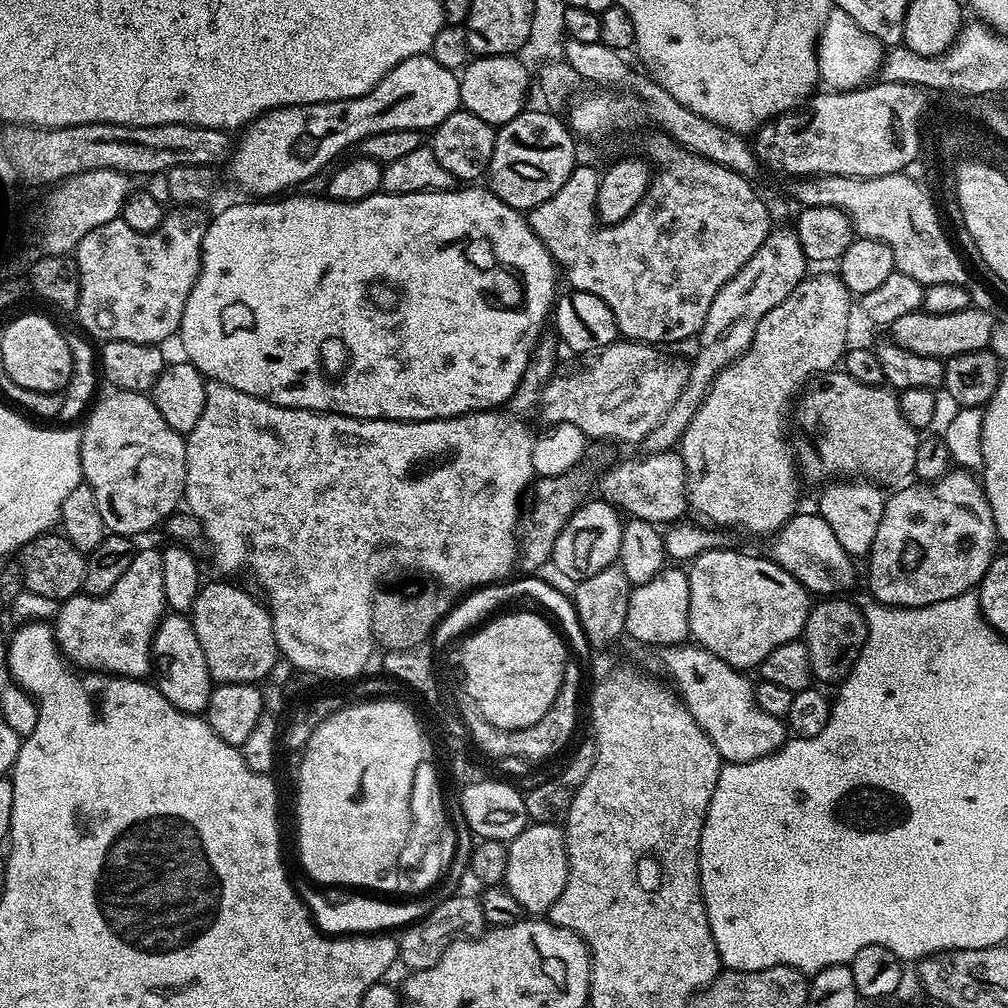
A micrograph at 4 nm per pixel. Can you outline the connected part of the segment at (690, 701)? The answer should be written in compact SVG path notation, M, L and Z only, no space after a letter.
M679 646L673 647L672 661L668 668L672 671L672 676L676 679L674 683L675 691L678 693L684 705L690 710L690 714L702 726L702 730L714 742L718 750L721 761L729 764L745 764L751 760L757 760L763 756L768 756L771 752L778 752L786 743L786 724L779 716L766 714L762 706L758 706L756 701L756 690L753 681L748 681L743 671L732 668L722 658L718 658L713 652L708 652L699 646Z

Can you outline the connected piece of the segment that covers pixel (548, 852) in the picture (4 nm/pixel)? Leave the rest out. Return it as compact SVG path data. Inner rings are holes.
M529 823L528 827L521 830L513 840L507 841L507 846L508 857L506 858L506 874L502 881L503 887L507 888L508 893L523 906L525 913L547 913L548 908L554 906L554 902L558 902L568 877L568 848L564 844L563 827L560 824Z

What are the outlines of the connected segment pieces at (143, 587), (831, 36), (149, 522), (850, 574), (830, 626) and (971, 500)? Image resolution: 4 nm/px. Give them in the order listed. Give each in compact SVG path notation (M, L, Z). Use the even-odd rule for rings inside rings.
M141 547L136 553L134 562L126 566L126 574L122 574L122 578L114 582L114 586L106 595L77 594L59 605L59 612L54 617L56 644L60 647L65 661L71 662L77 669L84 668L80 670L91 670L96 674L121 678L144 678L147 677L147 672L149 675L153 671L152 640L156 637L156 628L165 615L166 594L162 586L162 551Z
M833 7L816 42L816 61L820 71L819 83L833 92L851 92L867 85L879 73L885 55L885 45L870 34L866 34L866 30L862 30L862 26L858 26L858 22L850 18L850 14Z
M109 392L105 400L95 401L80 432L80 471L83 483L92 489L94 502L98 502L98 514L102 514L105 529L117 536L137 538L143 532L150 531L155 524L156 527L163 525L181 507L186 482L185 437L174 431L162 414L158 414L158 406L154 406L145 393Z
M797 513L781 527L770 546L769 557L791 574L805 589L817 596L844 594L856 582L856 568L853 557L849 556L838 543L838 538L819 514Z
M824 598L819 601L821 604L813 603L808 609L802 633L804 645L810 654L813 677L832 685L847 678L868 637L868 623L864 621L863 611L844 599L848 598Z
M949 470L945 473L944 476L941 476L940 479L931 481L931 482L912 482L907 486L909 488L901 487L899 490L901 492L896 492L893 496L889 495L884 502L884 513L882 514L882 522L878 522L878 534L874 534L874 546L870 549L866 557L866 563L868 563L868 588L870 591L871 599L877 600L879 604L891 604L893 608L921 608L922 606L930 606L934 602L942 602L946 598L954 598L958 594L962 594L963 592L971 592L973 589L979 585L981 578L986 574L986 570L990 566L990 562L992 561L992 557L997 555L998 548L996 548L996 544L998 545L998 537L996 535L996 523L994 522L994 518L992 517L992 507L990 506L990 502L986 498L986 494L984 493L983 483L979 479L976 480L971 476L971 471L968 470L956 470L960 472L955 472L955 470Z

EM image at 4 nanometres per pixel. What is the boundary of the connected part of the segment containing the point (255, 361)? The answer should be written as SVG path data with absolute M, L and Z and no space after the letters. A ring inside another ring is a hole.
M457 186L457 187L455 187L455 188L453 188L453 189L451 189L451 190L429 190L429 191L426 191L426 192L386 192L386 191L383 191L383 190L381 190L381 191L379 191L379 192L377 192L377 193L376 193L376 195L374 195L374 196L367 196L367 197L366 197L366 198L362 198L362 199L361 199L361 200L335 200L335 199L333 199L333 198L332 198L332 197L331 197L331 196L329 196L329 195L327 195L327 194L321 194L321 196L292 196L292 195L296 195L296 194L288 194L288 195L285 195L285 196L284 196L284 197L283 197L283 198L276 198L276 199L273 199L273 200L272 200L272 201L271 201L271 202L269 202L269 201L268 201L268 200L267 200L267 199L264 199L264 198L260 198L260 199L257 199L257 200L256 200L256 201L255 201L255 202L252 202L252 203L256 203L256 204L232 204L232 205L230 205L230 206L229 206L229 208L228 208L228 209L226 209L226 210L225 210L225 212L220 212L220 213L218 213L218 214L217 214L217 216L215 216L215 215L213 215L213 216L212 216L212 217L211 217L211 219L209 219L209 221L208 221L208 229L207 229L207 230L206 230L206 234L205 234L205 235L204 235L204 241L203 241L203 242L202 242L202 246L201 246L201 247L200 247L200 277L198 277L198 279L197 279L197 280L196 280L196 281L195 281L195 282L194 282L194 286L193 286L193 287L192 287L192 289L191 289L191 290L190 290L190 298L189 298L189 299L188 299L188 302L187 302L187 304L186 304L186 310L185 310L185 311L184 311L184 313L183 313L183 314L182 314L182 322L181 322L181 323L180 323L180 330L179 330L179 333L178 333L178 341L179 341L179 340L180 340L180 344L181 344L181 346L182 346L182 347L184 347L184 352L185 352L185 354L186 354L186 355L188 355L188 356L185 356L185 357L186 357L186 360L187 360L187 363L190 363L190 364L192 364L192 365L193 365L193 366L195 366L195 367L196 367L196 369L197 369L197 370L199 370L199 372L200 372L200 373L202 373L202 375L204 375L204 377L205 377L205 378L207 378L207 379L208 379L208 380L209 380L209 381L212 381L212 382L215 382L215 383L217 383L217 384L225 384L225 385L226 385L226 386L234 386L234 390L242 390L242 394L250 394L250 395L251 395L251 396L257 396L257 397L258 397L258 398L262 398L262 399L263 399L263 400L269 400L269 401L270 401L270 402L271 402L271 403L272 403L272 404L277 404L277 405L278 405L278 406L282 406L282 407L283 407L283 408L305 408L305 409L306 409L306 410L310 410L310 411L311 411L311 412L336 412L336 413L338 413L338 415L339 415L339 416L353 416L353 417L354 417L354 418L358 418L358 419L359 419L359 420L445 420L445 419L446 419L446 418L450 418L450 417L451 417L451 416L462 416L462 415L464 415L464 413L466 413L466 412L479 412L479 411L481 411L481 410L496 410L496 409L499 409L499 408L500 408L500 407L501 407L501 406L504 406L504 405L507 405L507 404L508 404L508 403L509 403L509 400L510 400L510 399L511 399L511 397L512 397L512 395L513 395L513 394L515 394L515 390L516 390L516 388L517 388L517 387L518 387L518 386L519 386L519 380L520 380L520 379L521 379L521 378L522 378L522 376L523 376L523 372L524 372L524 371L525 371L525 370L526 370L526 366L527 366L527 363L528 363L528 361L529 361L529 360L530 360L530 358L531 358L531 352L532 352L532 351L533 351L533 350L534 350L534 348L535 348L535 344L536 344L536 340L537 340L537 339L539 339L539 337L540 337L540 336L541 336L541 335L542 335L542 333L543 333L543 332L544 332L544 331L545 331L545 328L544 328L544 319L546 319L546 318L547 318L547 316L548 316L548 319L549 319L549 316L550 316L550 313L551 313L551 312L552 312L552 311L553 311L553 308L554 308L554 301L555 301L555 300L556 300L556 299L557 299L557 296L558 296L558 291L557 291L557 292L556 292L556 272L557 272L557 273L558 273L558 265L557 265L557 263L556 263L556 261L555 261L555 260L553 260L553 258L552 258L552 256L551 256L551 254L550 254L550 253L548 253L548 251L547 251L547 250L546 250L546 246L545 246L545 245L544 245L544 244L543 244L543 243L542 243L542 241L541 241L541 240L539 240L539 238L538 238L538 237L536 237L536 236L535 236L535 234L533 234L533 233L532 233L532 228L531 228L531 226L529 226L529 225L528 225L528 221L527 221L527 219L525 219L525 217L524 217L524 216L523 216L523 215L521 215L521 213L520 213L520 212L519 212L519 211L517 211L517 209L515 209L515 208L511 208L511 206L509 206L509 205L508 205L508 204L507 204L507 203L506 203L506 202L502 202L502 201L501 201L501 200L500 200L500 199L498 199L498 198L497 198L497 197L496 197L496 196L495 196L495 194L494 194L494 193L493 193L493 192L491 192L491 190L489 190L489 189L488 189L488 188L487 188L487 187L484 187L484 186L481 186L481 188L476 188L476 187L480 187L480 186Z

